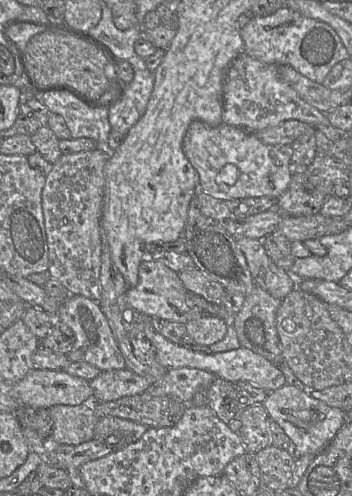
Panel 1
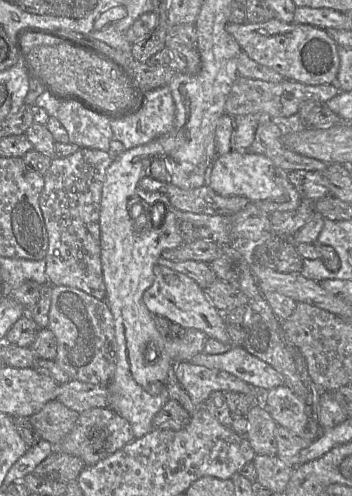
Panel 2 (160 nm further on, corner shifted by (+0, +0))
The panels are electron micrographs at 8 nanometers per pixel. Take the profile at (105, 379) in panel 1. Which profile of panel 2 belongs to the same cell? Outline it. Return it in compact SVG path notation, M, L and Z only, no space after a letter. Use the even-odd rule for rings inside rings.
M71 380L58 386L56 400L78 413L92 408L106 408L108 407L108 388Z

